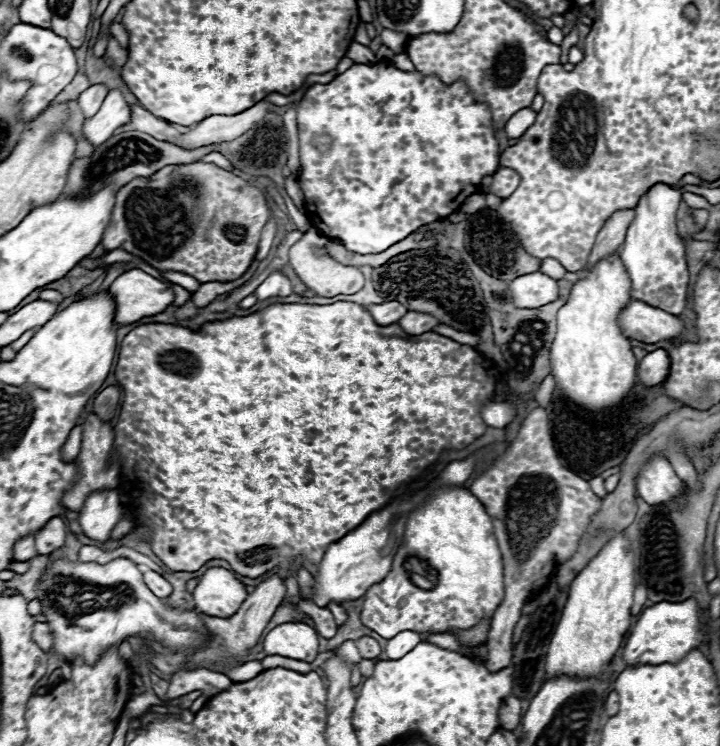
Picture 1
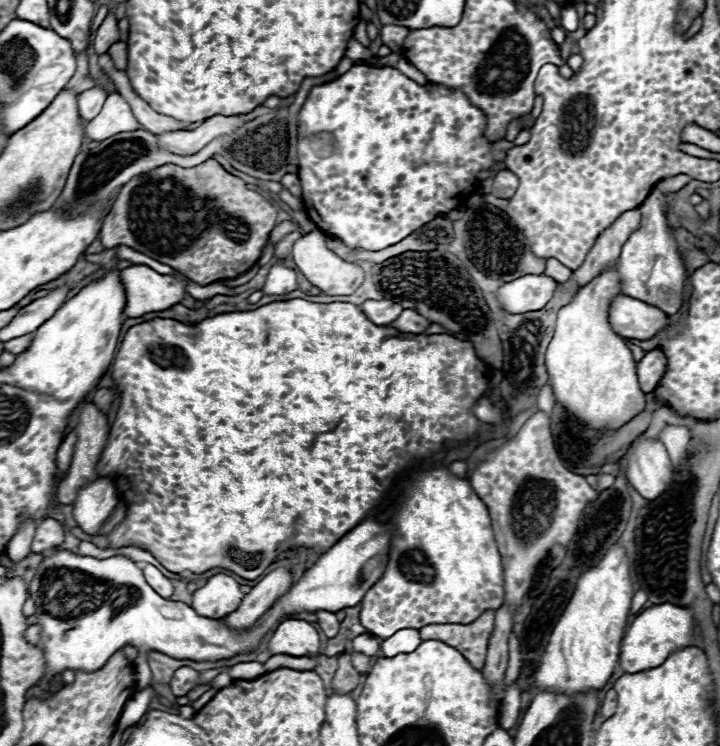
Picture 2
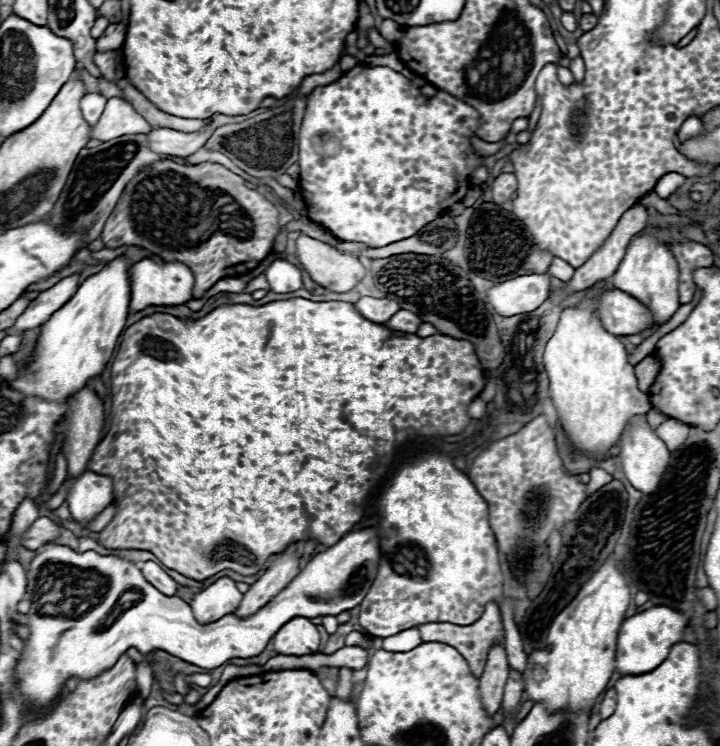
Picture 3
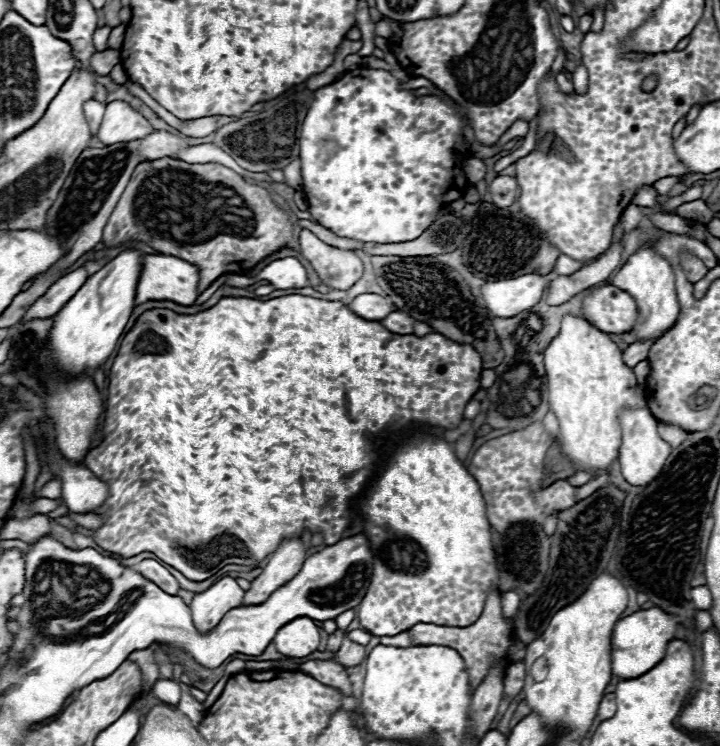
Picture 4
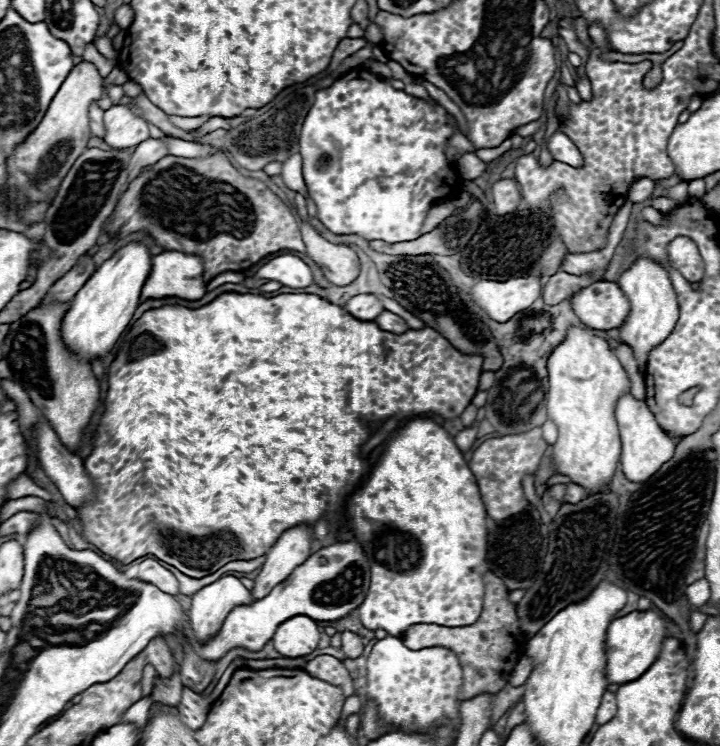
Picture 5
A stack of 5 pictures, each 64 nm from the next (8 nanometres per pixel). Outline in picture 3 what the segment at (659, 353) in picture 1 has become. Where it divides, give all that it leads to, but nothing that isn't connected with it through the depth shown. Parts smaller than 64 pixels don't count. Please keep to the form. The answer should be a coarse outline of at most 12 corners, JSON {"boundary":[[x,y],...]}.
{"boundary":[[646,356],[636,364],[638,386],[648,392],[658,376],[658,358]]}

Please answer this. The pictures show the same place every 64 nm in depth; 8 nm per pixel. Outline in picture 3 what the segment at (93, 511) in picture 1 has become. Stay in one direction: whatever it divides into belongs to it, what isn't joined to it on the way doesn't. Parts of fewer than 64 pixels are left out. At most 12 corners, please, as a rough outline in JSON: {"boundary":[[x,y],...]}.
{"boundary":[[84,472],[70,484],[72,518],[88,522],[112,504],[112,480]]}

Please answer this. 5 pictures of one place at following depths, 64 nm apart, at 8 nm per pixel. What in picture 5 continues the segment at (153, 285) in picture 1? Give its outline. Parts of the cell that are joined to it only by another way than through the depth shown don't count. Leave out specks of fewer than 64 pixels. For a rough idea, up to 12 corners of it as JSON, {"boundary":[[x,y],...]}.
{"boundary":[[168,250],[152,258],[140,302],[200,300],[198,256]]}

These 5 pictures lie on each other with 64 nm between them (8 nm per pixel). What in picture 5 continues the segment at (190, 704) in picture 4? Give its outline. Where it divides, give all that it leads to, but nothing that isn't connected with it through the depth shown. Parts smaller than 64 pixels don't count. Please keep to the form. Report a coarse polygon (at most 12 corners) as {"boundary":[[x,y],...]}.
{"boundary":[[184,688],[178,714],[192,730],[204,724],[210,696]]}

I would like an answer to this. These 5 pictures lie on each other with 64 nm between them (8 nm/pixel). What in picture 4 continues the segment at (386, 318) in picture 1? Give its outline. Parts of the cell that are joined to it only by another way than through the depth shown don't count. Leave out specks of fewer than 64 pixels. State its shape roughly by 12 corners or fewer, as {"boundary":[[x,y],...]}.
{"boundary":[[360,294],[350,308],[364,320],[394,312],[388,298]]}

